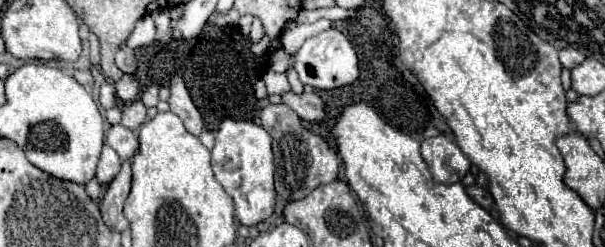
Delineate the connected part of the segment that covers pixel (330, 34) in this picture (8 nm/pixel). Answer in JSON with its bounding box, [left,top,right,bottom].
[294,27,358,89]

